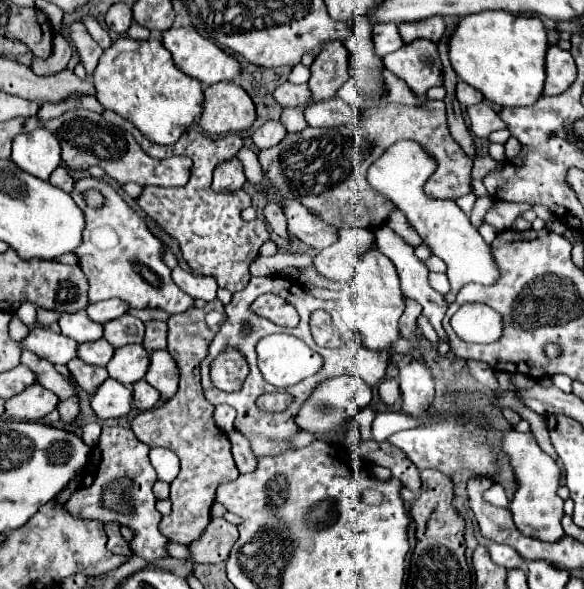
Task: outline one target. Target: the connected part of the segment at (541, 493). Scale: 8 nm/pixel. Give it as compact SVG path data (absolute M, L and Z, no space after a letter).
M509 431L503 439L503 447L505 447L505 453L511 457L511 465L515 469L517 483L519 483L515 491L515 499L509 505L517 529L523 535L535 537L539 541L551 541L551 543L559 541L561 537L565 537L565 531L561 527L561 517L565 513L563 513L563 499L557 495L557 489L559 489L557 463L547 453L541 451L541 447L537 445L531 433Z

